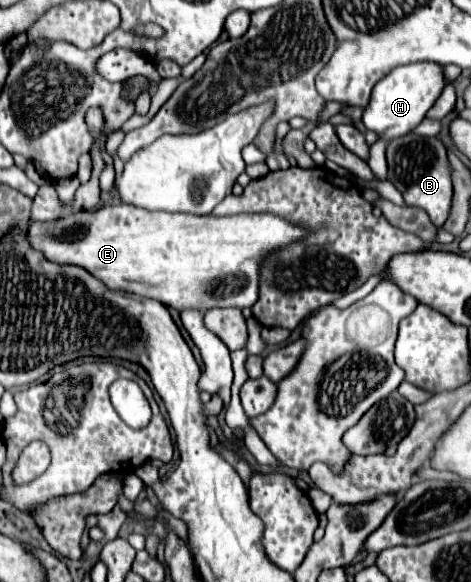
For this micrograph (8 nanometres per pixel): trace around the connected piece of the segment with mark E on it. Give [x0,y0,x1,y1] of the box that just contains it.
[28,205,306,311]

